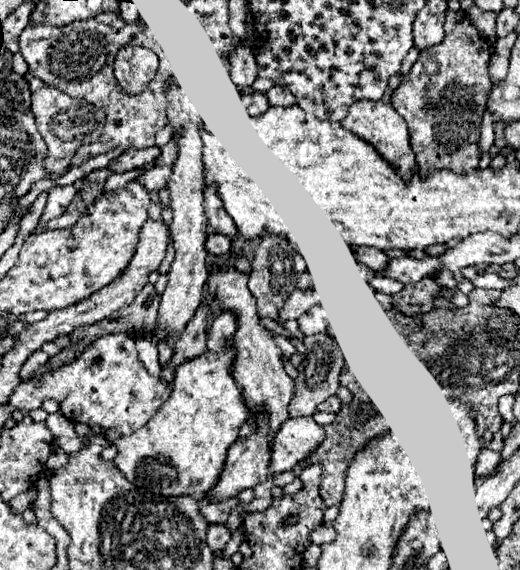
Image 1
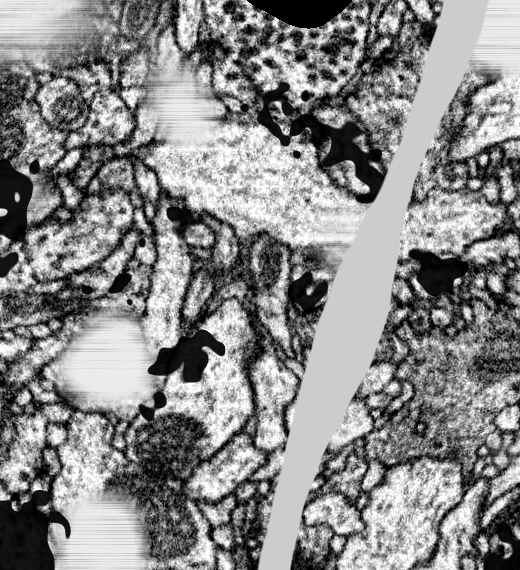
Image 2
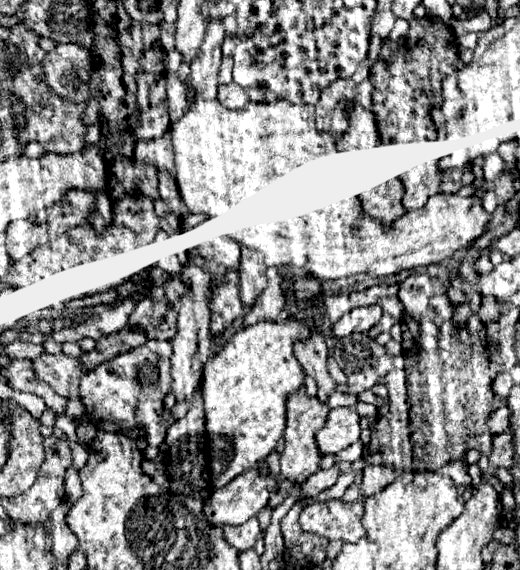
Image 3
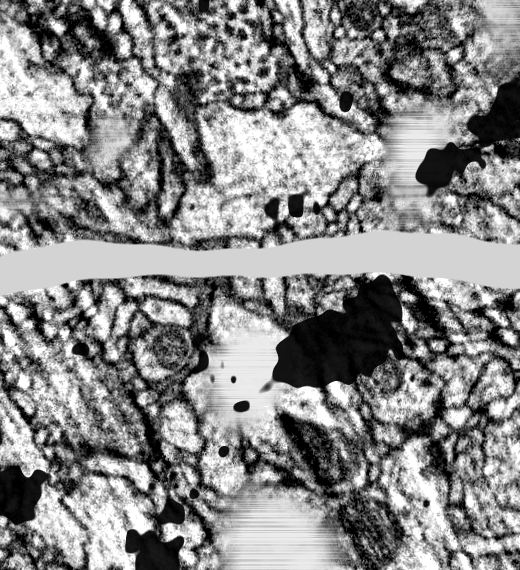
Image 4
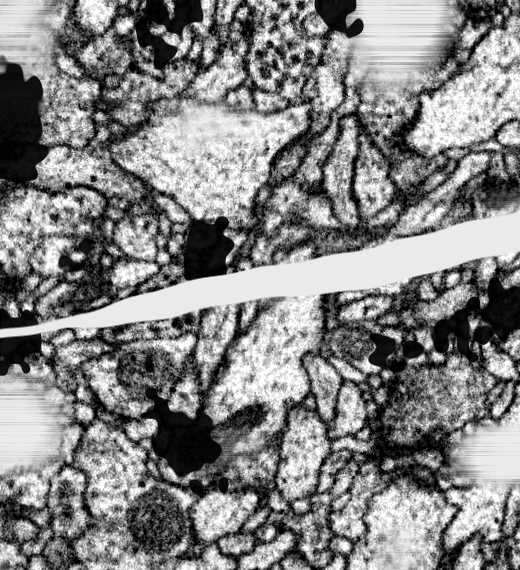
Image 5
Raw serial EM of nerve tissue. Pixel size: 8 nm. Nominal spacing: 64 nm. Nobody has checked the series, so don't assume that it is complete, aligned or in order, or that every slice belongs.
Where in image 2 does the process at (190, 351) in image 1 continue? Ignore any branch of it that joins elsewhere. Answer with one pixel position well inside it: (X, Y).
(200, 290)

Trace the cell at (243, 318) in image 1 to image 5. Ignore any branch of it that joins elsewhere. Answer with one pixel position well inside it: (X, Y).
(304, 445)

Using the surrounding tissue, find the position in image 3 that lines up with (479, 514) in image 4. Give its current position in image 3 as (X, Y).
(50, 498)

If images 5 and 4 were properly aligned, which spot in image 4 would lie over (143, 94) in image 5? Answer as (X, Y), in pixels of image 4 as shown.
(372, 94)

